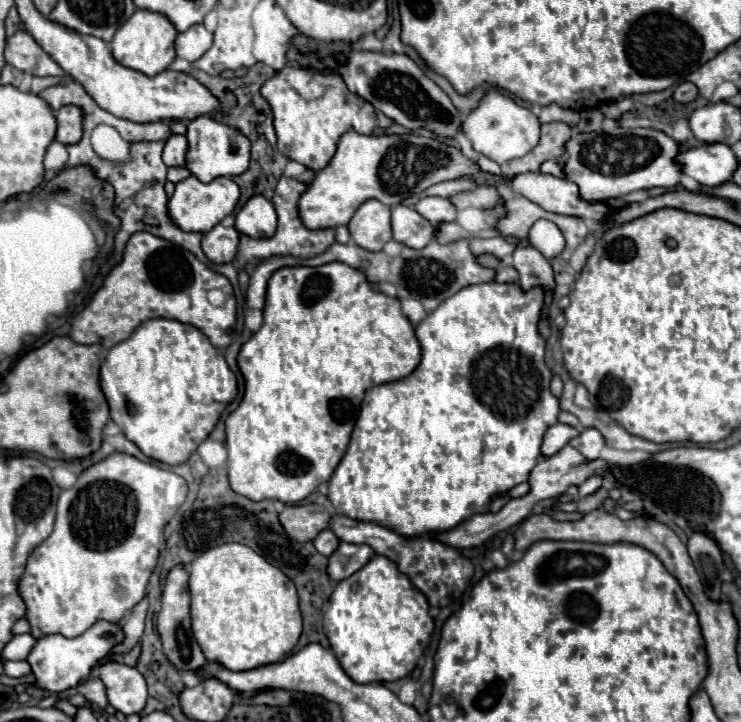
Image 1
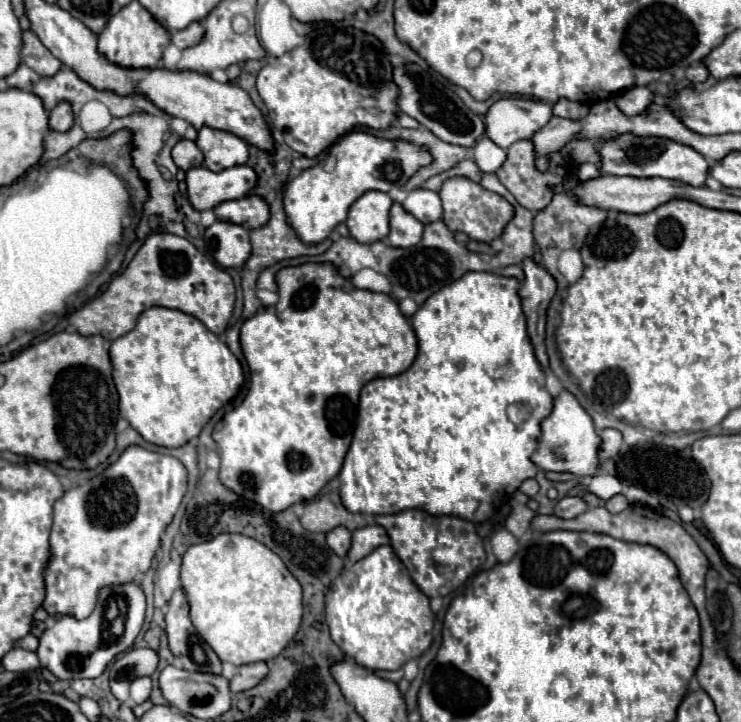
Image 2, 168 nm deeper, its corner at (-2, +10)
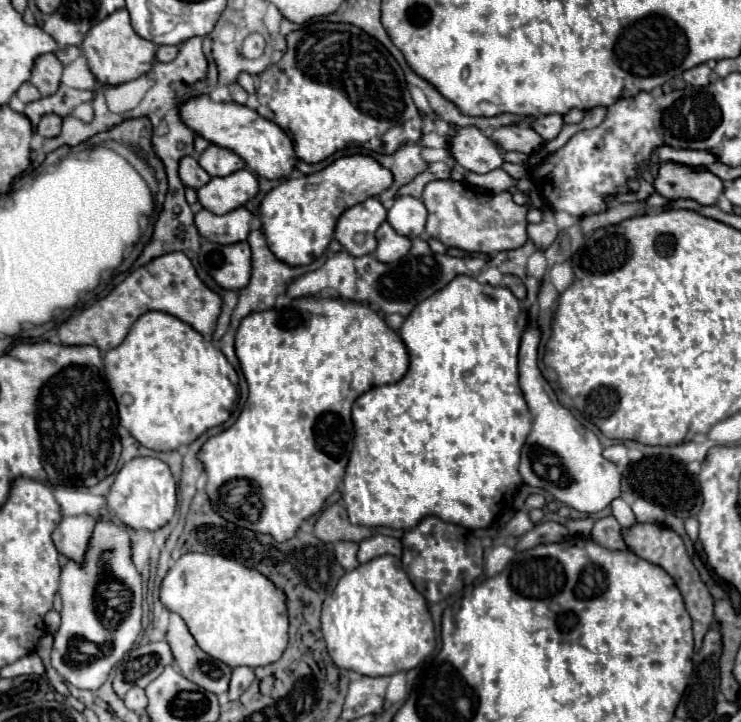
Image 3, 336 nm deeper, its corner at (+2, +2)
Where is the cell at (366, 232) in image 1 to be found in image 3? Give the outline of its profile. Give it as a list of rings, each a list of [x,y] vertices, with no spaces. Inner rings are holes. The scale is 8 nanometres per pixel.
[[[366,198],[364,202],[348,208],[336,224],[336,240],[350,254],[372,254],[376,250],[376,230],[386,220],[386,208],[378,198]]]

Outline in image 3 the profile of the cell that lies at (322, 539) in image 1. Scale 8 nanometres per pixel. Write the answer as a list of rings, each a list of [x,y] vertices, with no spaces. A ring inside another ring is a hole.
[[[336,542],[334,544],[336,560],[338,560],[338,564],[344,570],[354,570],[358,566],[358,562],[356,562],[356,550],[358,550],[356,542]]]

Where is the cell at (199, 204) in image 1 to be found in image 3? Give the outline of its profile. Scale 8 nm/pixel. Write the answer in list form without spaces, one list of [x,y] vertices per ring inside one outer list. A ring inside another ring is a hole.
[[[238,170],[224,178],[212,178],[208,184],[200,186],[198,202],[214,214],[226,214],[234,208],[244,206],[256,194],[258,194],[256,174],[248,170]]]

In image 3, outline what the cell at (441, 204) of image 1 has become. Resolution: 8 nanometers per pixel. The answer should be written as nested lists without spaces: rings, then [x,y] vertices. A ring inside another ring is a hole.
[[[398,196],[394,200],[394,206],[388,210],[388,222],[390,226],[408,238],[424,236],[428,210],[422,200],[412,196]]]

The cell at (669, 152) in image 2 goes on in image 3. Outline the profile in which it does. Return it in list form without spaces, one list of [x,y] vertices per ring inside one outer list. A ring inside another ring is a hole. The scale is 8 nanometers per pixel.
[[[664,160],[658,166],[658,174],[652,182],[654,190],[672,200],[672,198],[692,198],[700,204],[714,204],[718,194],[724,190],[720,178],[708,170],[696,170],[688,164],[678,164]]]

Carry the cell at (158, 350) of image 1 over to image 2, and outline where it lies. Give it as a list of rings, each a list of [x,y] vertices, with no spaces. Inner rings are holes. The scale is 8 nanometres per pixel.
[[[160,306],[144,310],[136,328],[112,342],[110,360],[114,368],[112,378],[120,396],[120,416],[126,418],[146,442],[166,448],[178,448],[196,438],[206,422],[230,402],[244,384],[244,372],[238,358],[216,334],[212,334],[198,318]]]

